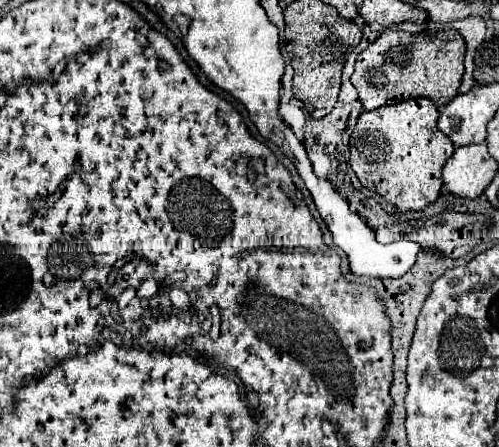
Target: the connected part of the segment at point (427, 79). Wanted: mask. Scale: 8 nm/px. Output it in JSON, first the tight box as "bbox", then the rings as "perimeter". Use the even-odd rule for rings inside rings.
{"bbox":[352,29,464,111],"perimeter":[[[452,29],[422,31],[416,35],[404,31],[386,31],[358,55],[352,85],[356,87],[366,111],[414,97],[426,97],[438,109],[442,109],[458,93],[464,73],[464,55],[464,37]]]}

